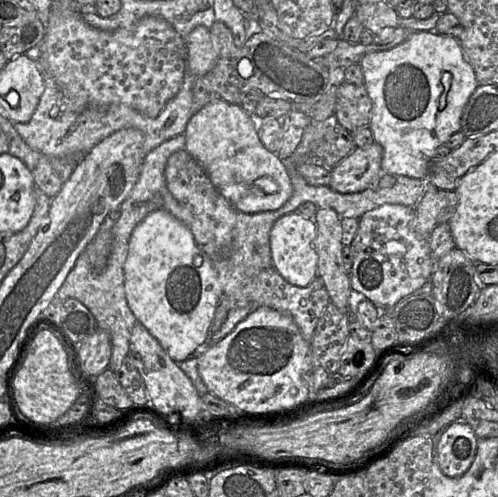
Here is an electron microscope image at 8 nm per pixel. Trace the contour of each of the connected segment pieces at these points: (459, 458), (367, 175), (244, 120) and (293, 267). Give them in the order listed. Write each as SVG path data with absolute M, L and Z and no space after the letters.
M462 417L450 424L438 443L438 464L444 475L462 476L472 465L477 453L478 437Z
M373 142L366 148L356 147L331 170L329 187L342 194L377 188L383 149Z
M212 101L195 112L184 132L186 151L206 171L217 191L238 211L255 214L282 207L293 187L281 160L268 151L258 136L258 121L239 105Z
M292 212L280 217L270 231L272 267L291 285L306 287L317 277L318 254L315 249L317 226L314 220Z

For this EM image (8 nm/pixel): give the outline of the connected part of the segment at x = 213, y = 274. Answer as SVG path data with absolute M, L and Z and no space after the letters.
M156 210L149 213L139 224L137 224L131 234L128 254L124 264L124 274L127 303L137 322L141 323L150 332L150 334L157 339L166 353L175 362L182 362L187 360L189 357L193 357L193 354L197 352L197 348L208 341L208 331L214 319L217 306L220 302L222 286L219 282L217 271L214 268L211 259L204 254L200 247L196 244L191 230L168 211Z

